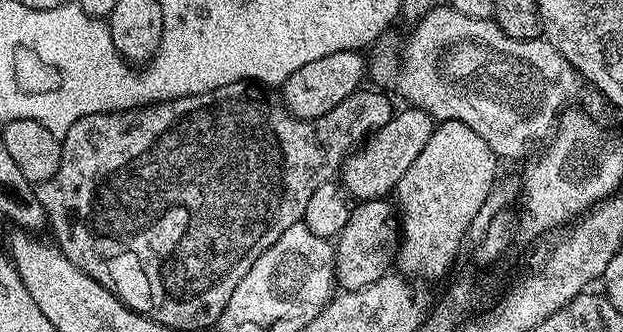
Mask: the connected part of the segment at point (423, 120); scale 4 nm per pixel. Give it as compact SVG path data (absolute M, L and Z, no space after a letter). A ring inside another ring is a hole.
M407 107L404 113L396 112L387 125L380 125L366 143L358 146L343 162L341 183L359 201L377 201L394 194L401 183L401 175L413 167L417 155L425 151L425 143L433 135L437 121L423 109Z

